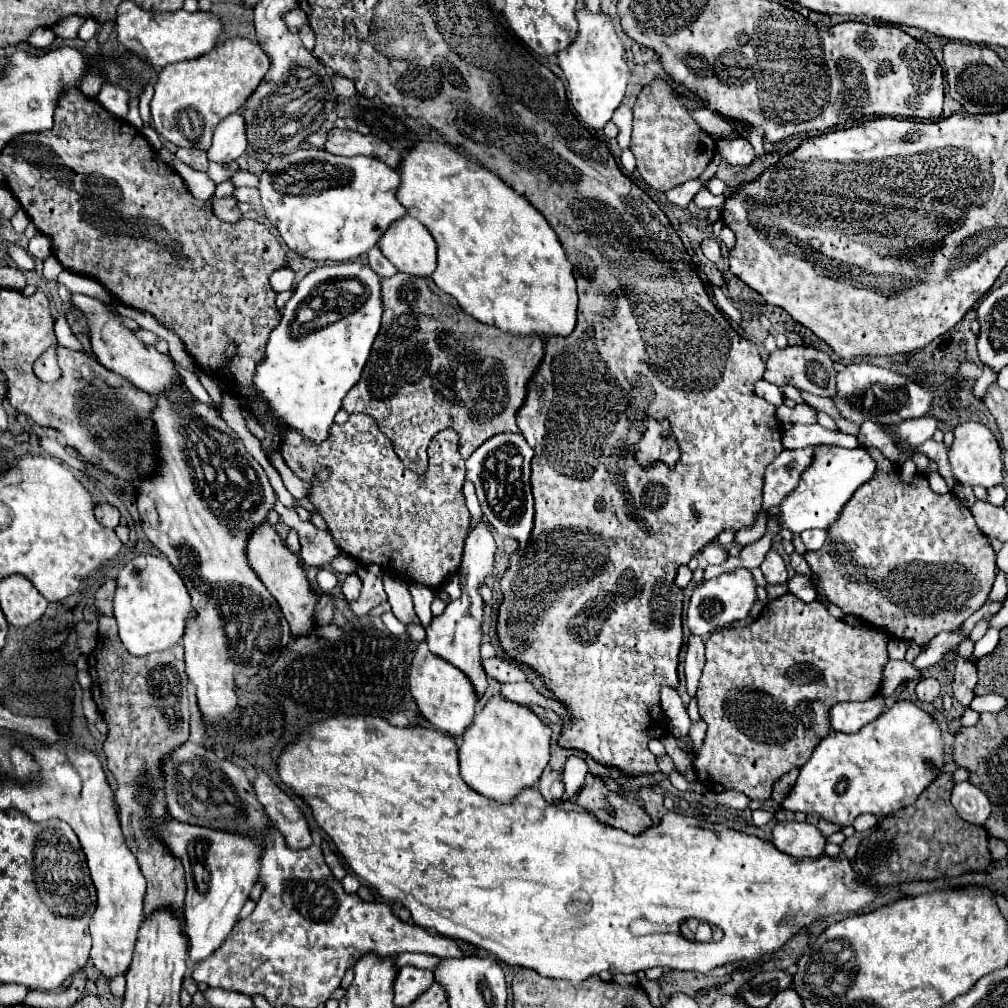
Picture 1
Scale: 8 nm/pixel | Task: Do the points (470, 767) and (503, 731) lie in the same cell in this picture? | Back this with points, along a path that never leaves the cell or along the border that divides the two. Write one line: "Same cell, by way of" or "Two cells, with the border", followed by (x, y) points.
Same cell, by way of (481, 746)

